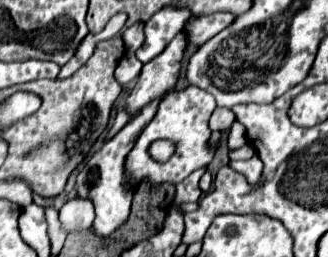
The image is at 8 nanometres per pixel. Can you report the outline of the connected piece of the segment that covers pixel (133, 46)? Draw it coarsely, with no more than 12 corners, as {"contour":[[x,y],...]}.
{"contour":[[143,23],[123,31],[123,41],[129,51],[137,51],[143,41]]}

